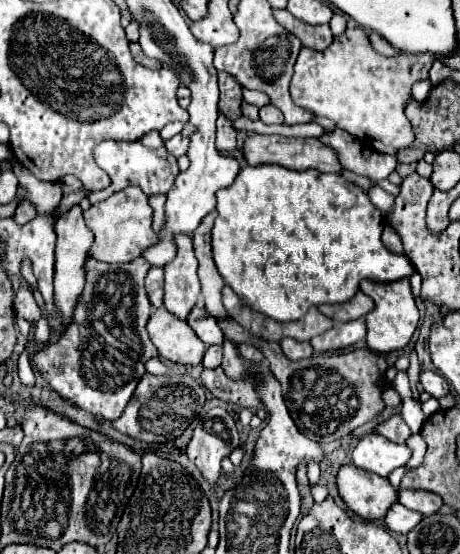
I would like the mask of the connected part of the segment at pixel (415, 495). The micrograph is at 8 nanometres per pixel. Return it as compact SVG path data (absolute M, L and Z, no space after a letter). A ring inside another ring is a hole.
M399 489L399 503L421 515L433 515L443 505L443 499L423 489Z

